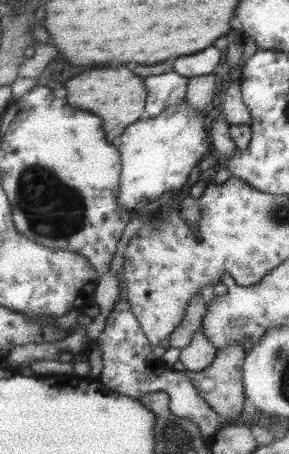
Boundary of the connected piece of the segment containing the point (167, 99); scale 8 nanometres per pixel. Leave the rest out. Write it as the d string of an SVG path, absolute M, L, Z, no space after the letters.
M173 70L161 76L147 78L147 100L145 117L156 118L161 116L171 106L179 106L187 100L190 78Z

